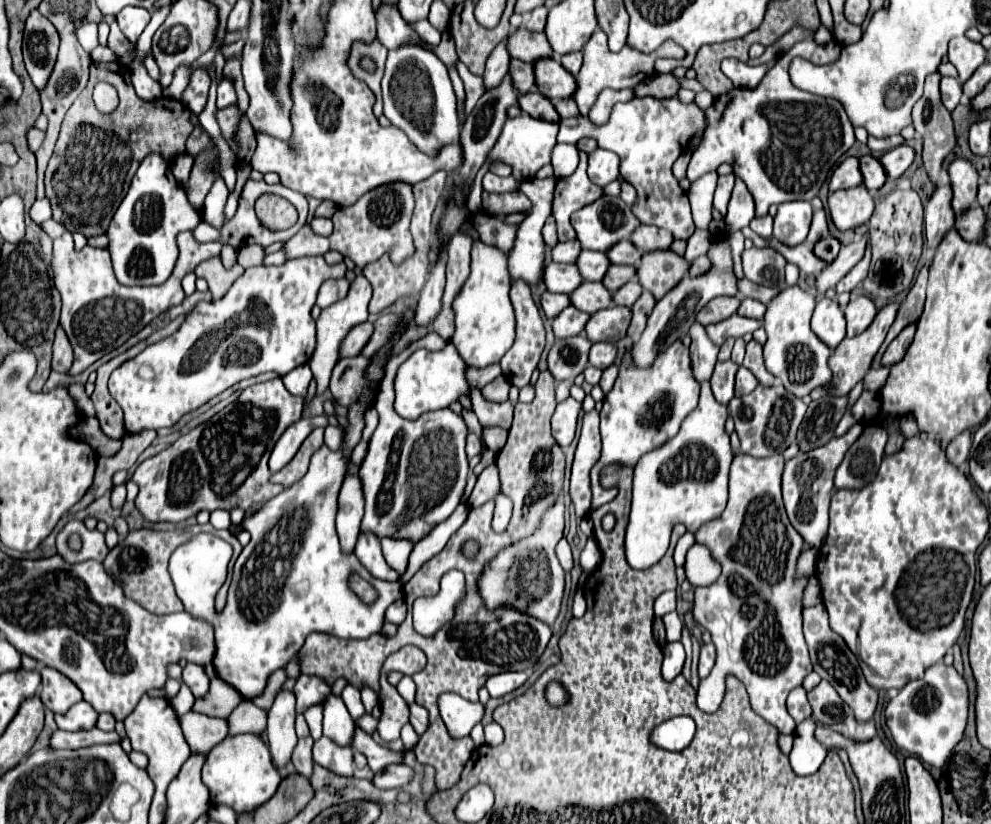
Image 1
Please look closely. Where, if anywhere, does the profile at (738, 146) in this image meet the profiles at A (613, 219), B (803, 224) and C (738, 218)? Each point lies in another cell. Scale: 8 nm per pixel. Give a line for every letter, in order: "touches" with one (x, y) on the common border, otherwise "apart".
A: apart
B: touches (795, 200)
C: touches (750, 193)

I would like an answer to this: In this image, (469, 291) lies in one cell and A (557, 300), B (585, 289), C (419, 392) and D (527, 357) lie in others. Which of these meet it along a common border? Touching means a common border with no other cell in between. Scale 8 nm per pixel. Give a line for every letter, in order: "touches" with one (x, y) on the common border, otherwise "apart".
A: apart
B: apart
C: touches (458, 352)
D: touches (514, 321)

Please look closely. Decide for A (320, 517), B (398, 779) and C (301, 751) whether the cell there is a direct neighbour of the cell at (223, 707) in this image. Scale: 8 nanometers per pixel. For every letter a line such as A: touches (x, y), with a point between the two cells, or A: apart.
A: touches (230, 686)
B: apart
C: apart

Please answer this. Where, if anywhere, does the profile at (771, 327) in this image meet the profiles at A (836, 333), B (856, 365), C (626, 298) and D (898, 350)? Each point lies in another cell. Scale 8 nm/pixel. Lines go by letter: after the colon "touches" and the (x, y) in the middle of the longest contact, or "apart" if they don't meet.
A: touches (812, 329)
B: touches (830, 369)
C: apart
D: apart

